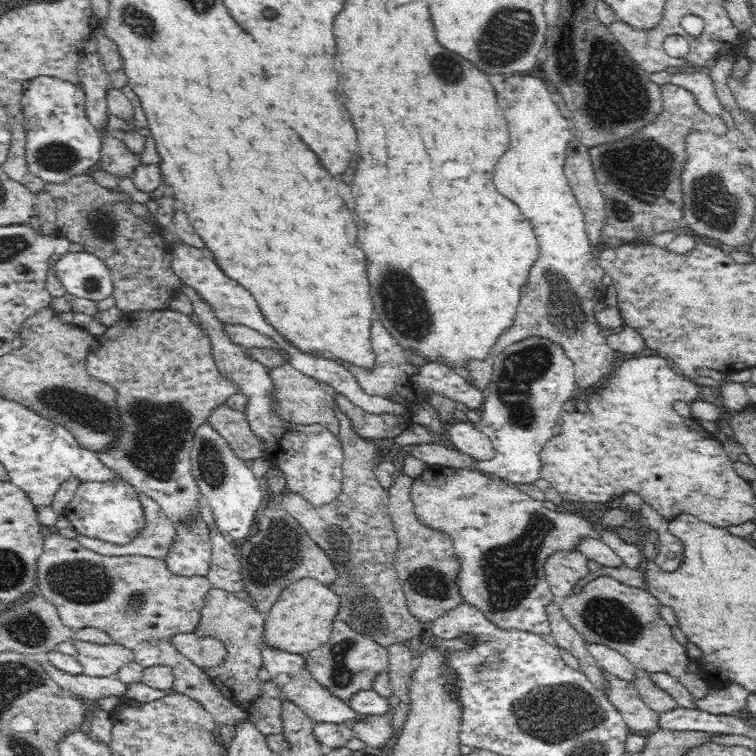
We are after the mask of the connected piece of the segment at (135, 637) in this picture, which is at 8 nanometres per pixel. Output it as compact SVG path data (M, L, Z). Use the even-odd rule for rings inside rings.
M48 534L39 561L37 576L37 594L48 600L57 608L61 623L69 628L94 628L104 630L110 639L132 650L134 660L144 668L156 665L172 667L174 675L173 689L200 702L204 709L212 713L215 721L222 726L234 726L248 720L248 711L232 704L216 687L216 683L196 666L190 659L178 652L171 640L182 633L194 633L201 620L202 608L206 596L213 586L206 577L178 577L172 573L165 561L152 557L122 556L106 557L84 548L75 538L66 538L62 534Z

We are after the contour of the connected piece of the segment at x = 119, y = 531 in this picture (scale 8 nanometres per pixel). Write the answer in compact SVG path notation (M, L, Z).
M114 479L112 482L84 481L61 512L73 524L78 535L97 538L124 546L130 544L140 532L146 528L146 515L142 499L136 489L124 479Z

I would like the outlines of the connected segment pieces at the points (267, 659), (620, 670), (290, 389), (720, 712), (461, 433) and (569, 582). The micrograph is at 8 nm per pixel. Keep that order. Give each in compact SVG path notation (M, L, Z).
M265 644L261 645L261 649L263 666L270 672L271 680L280 688L285 699L300 708L310 720L315 723L348 724L365 717L364 714L358 714L348 704L334 697L330 691L322 687L319 682L316 682L307 669L305 659L302 655L274 650L273 648L269 648L269 646L265 646Z
M586 643L589 654L595 658L596 666L607 672L632 681L634 678L635 666L622 653L609 646L596 643Z
M286 363L281 367L270 369L270 377L274 379L274 403L282 420L290 420L299 425L319 424L328 429L335 437L340 437L340 419L336 413L337 398L322 387L322 383L310 378Z
M730 685L724 690L710 689L710 694L704 700L697 702L698 708L716 716L740 716L746 712L749 693L738 685Z
M455 421L445 426L445 437L453 446L478 460L495 458L495 448L491 440L472 422Z
M578 550L553 554L547 561L546 573L554 599L568 598L574 586L589 575L589 559Z

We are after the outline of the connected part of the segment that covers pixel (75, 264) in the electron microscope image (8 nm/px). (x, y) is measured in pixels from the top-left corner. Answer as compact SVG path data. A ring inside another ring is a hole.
M86 250L69 251L53 266L66 292L96 302L113 296L111 272L100 257Z

